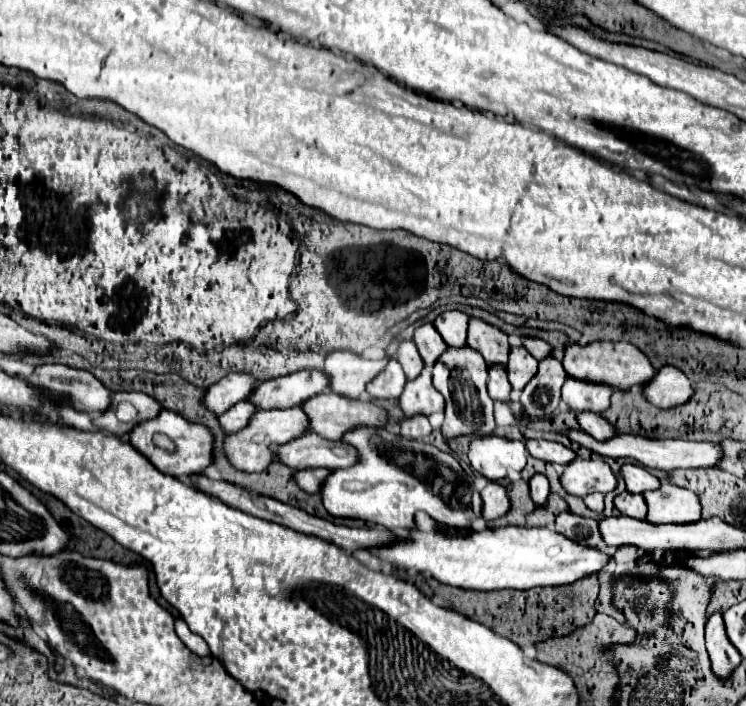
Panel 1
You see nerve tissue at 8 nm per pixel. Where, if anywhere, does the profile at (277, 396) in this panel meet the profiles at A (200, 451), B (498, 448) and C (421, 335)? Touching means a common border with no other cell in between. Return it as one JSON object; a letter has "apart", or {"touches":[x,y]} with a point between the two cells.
{"A":"apart","B":"apart","C":"apart"}

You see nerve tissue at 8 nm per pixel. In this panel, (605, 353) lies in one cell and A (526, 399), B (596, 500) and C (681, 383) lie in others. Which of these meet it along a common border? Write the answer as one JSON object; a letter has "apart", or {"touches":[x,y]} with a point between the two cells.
{"A":{"touches":[564,368]},"B":"apart","C":{"touches":[648,380]}}

